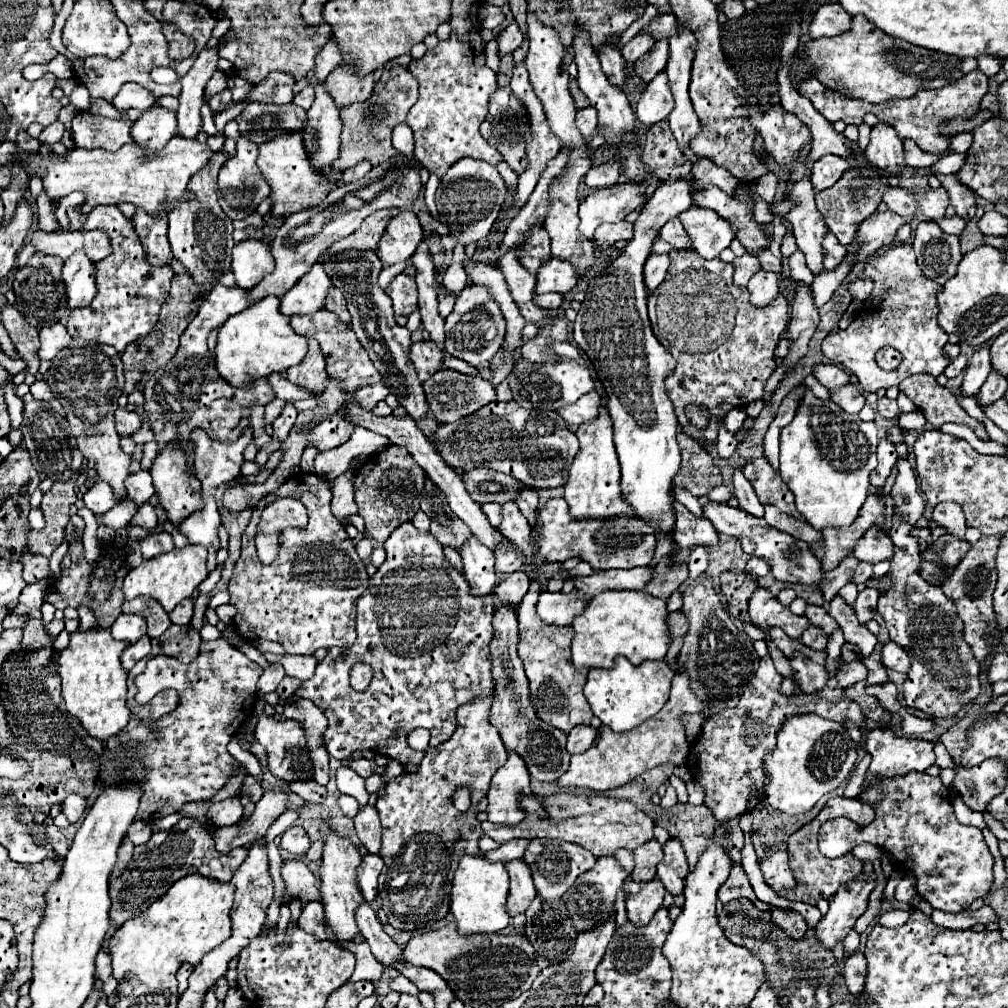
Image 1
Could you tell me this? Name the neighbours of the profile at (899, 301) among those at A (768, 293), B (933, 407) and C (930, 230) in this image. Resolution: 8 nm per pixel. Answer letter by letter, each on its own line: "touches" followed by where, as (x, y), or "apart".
A: apart
B: touches (915, 374)
C: touches (921, 270)

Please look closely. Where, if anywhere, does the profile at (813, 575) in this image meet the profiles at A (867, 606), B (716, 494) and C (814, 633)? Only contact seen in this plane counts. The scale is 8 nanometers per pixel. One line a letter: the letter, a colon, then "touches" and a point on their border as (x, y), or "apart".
A: apart
B: touches (719, 502)
C: apart

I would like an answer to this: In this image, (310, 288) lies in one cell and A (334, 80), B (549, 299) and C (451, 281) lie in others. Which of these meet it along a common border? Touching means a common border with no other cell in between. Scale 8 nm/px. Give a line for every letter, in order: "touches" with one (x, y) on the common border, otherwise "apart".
A: apart
B: apart
C: apart

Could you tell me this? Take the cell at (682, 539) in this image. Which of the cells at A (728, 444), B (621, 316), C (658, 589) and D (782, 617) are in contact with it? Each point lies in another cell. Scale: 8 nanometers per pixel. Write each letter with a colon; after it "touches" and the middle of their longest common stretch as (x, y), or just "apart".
A: apart
B: touches (674, 519)
C: touches (684, 549)
D: apart

